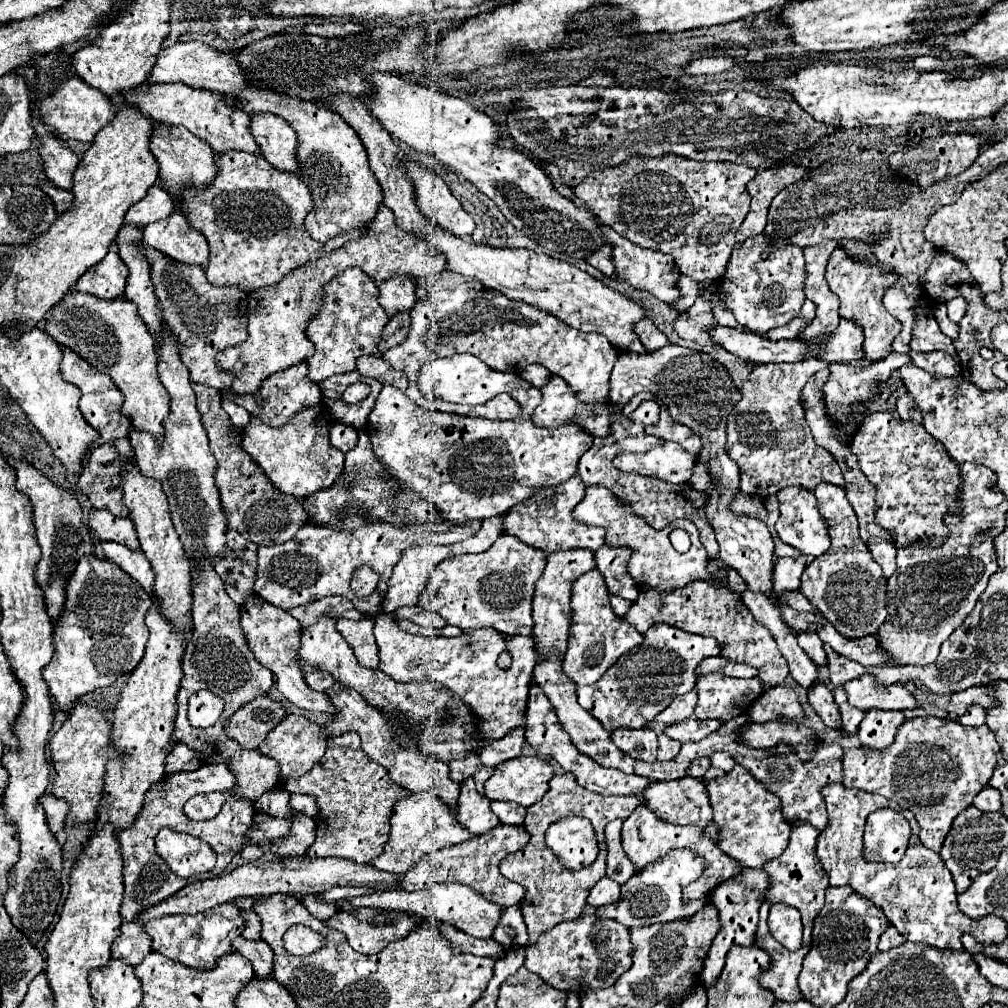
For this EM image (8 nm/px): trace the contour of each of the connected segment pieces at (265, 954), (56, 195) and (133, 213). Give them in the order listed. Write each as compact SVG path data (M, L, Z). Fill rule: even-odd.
M235 938L233 940L233 948L235 952L243 954L255 970L255 976L259 978L271 978L271 966L273 966L273 952L269 950L269 946L263 940L245 940L245 938Z
M49 182L41 184L41 190L51 196L53 204L55 204L55 210L57 210L59 214L63 214L63 212L67 212L67 210L73 208L73 194L71 194L71 192L59 190L59 188L55 188L55 186L49 184Z
M155 184L149 188L147 196L139 202L135 202L127 214L125 214L125 224L133 224L133 226L145 226L157 220L167 218L171 212L175 210L175 204L171 200L169 194L165 194L165 190Z

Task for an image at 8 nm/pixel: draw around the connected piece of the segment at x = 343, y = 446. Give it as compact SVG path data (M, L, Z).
M333 424L331 432L329 432L329 438L331 438L331 444L335 448L339 448L341 452L349 452L355 444L357 444L357 430L353 430L351 426L345 426L345 424Z

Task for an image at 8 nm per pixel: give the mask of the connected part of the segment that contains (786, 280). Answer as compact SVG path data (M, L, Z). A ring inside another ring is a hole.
M765 234L747 238L745 242L733 248L729 258L729 266L725 274L715 282L717 296L725 306L733 312L735 320L757 334L767 334L777 326L785 326L785 322L793 320L805 300L803 284L805 284L805 262L803 248L799 246L777 246ZM767 252L767 258L763 256Z

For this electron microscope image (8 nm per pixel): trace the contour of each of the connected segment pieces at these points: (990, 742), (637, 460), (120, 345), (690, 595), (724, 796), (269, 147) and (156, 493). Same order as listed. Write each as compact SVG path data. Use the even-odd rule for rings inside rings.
M909 718L903 722L903 726L897 730L895 742L889 748L883 750L865 750L865 748L853 748L845 750L843 756L843 780L841 784L845 788L857 788L865 792L879 794L883 798L889 798L897 802L899 806L905 806L911 810L919 822L919 840L927 848L939 852L943 846L943 840L951 828L953 818L963 812L967 806L973 804L973 798L979 794L979 790L989 782L993 776L993 770L997 766L997 752L1001 748L997 746L997 738L989 726L963 726L957 720L947 718Z
M665 442L663 446L657 446L645 454L623 454L615 458L613 464L625 472L637 472L661 478L671 484L681 484L689 482L695 466L695 456L675 442Z
M71 290L47 312L45 332L57 344L75 350L99 372L113 378L125 396L121 412L131 420L131 430L149 432L157 442L163 442L163 420L169 414L169 394L157 374L157 342L139 318L133 302L127 302L125 298L99 300L91 294Z
M691 582L689 586L683 586L681 590L665 590L665 594L657 594L657 590L641 590L639 598L631 604L627 612L627 622L633 624L641 634L647 632L649 626L663 622L669 626L677 626L685 632L691 634L701 634L701 636L713 636L719 640L723 648L723 656L735 660L735 662L745 662L749 666L755 666L759 670L759 680L769 688L777 686L785 680L789 674L787 662L777 650L777 644L769 630L761 626L749 608L741 602L741 596L717 582Z
M735 766L733 772L707 784L709 798L713 804L713 820L719 826L721 838L719 848L735 858L745 868L763 868L767 860L779 857L788 845L791 826L784 819L781 802L774 794L769 794L743 766ZM749 810L759 810L755 818L749 818Z
M251 116L251 134L257 140L261 154L269 164L273 164L281 172L299 172L297 136L281 116Z
M133 466L133 470L123 474L123 502L125 506L129 506L131 514L129 518L135 524L139 542L141 542L141 550L145 552L145 556L149 558L157 580L155 580L155 596L161 600L161 612L165 614L165 618L169 618L173 622L175 628L179 630L191 630L191 606L193 606L193 598L191 598L191 564L185 558L183 546L179 542L179 536L171 524L171 514L169 514L169 502L165 492L161 490L161 484L153 478L145 478L137 466Z

